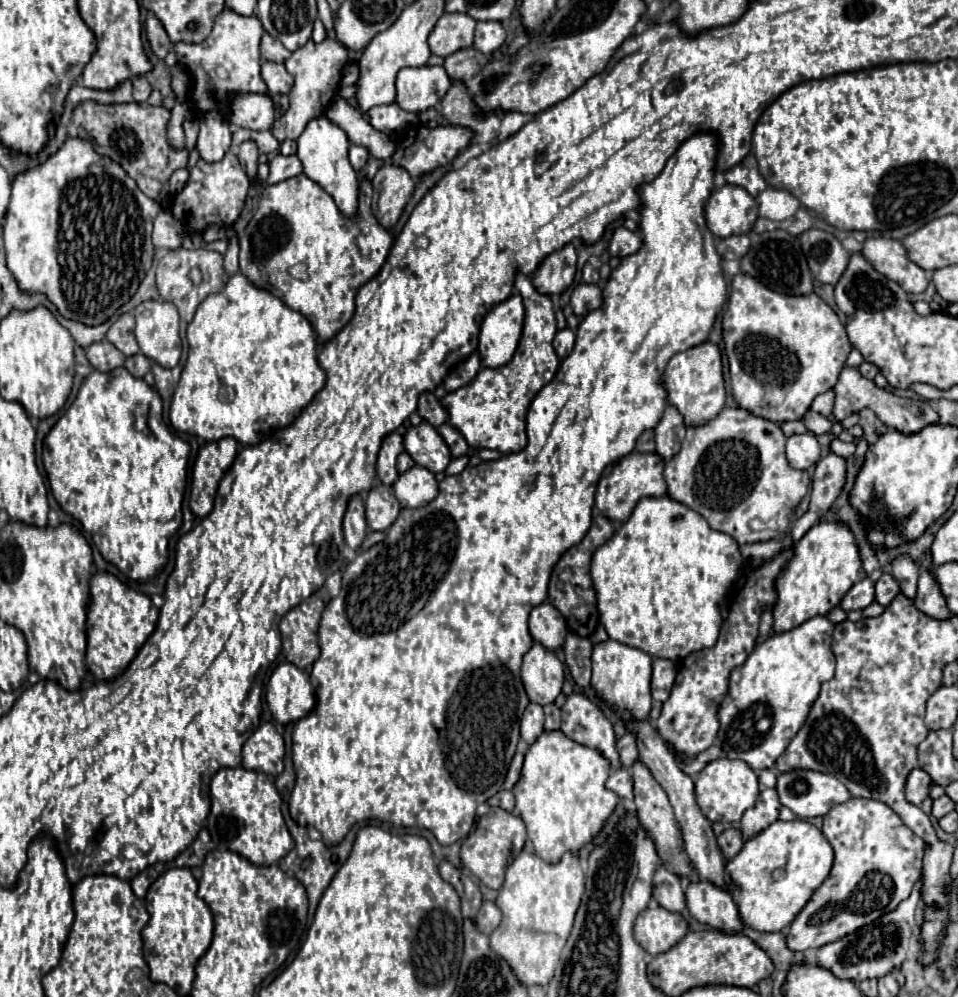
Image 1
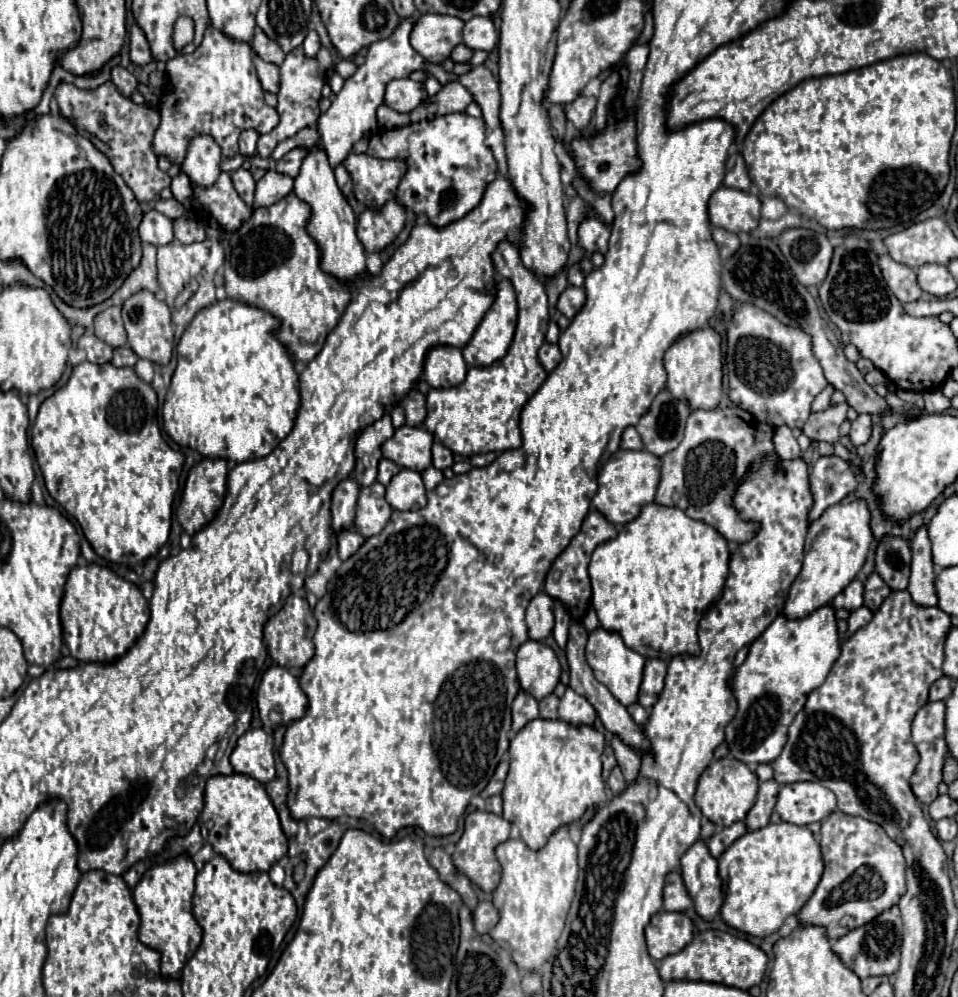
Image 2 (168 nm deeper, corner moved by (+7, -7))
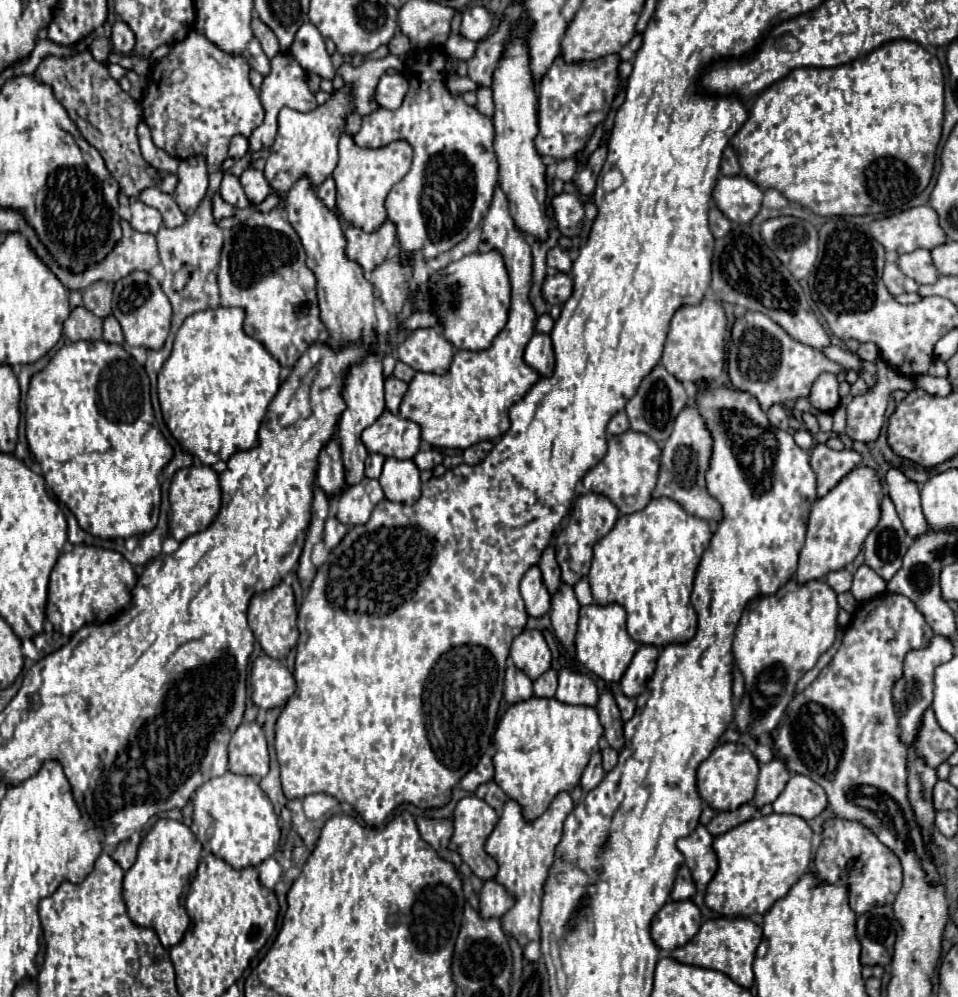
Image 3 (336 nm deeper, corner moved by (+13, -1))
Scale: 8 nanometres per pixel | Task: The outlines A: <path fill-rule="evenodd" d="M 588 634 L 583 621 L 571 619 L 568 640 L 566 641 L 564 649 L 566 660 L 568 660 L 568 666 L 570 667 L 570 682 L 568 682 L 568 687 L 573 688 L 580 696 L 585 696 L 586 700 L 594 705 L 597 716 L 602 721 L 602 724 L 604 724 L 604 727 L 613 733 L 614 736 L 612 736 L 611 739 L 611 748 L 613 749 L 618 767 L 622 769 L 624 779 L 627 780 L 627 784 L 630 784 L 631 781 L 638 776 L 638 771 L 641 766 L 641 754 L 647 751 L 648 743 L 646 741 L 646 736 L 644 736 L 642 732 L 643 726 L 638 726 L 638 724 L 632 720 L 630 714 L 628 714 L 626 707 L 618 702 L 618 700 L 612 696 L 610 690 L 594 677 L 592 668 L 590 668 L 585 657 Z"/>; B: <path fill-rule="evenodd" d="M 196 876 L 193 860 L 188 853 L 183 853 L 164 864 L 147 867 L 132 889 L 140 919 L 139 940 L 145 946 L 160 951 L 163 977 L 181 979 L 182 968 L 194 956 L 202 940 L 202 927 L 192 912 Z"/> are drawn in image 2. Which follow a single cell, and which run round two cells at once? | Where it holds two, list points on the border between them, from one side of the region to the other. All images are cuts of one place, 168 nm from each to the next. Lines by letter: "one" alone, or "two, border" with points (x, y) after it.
A: two, border (613, 734), (615, 733), (640, 754)
B: one

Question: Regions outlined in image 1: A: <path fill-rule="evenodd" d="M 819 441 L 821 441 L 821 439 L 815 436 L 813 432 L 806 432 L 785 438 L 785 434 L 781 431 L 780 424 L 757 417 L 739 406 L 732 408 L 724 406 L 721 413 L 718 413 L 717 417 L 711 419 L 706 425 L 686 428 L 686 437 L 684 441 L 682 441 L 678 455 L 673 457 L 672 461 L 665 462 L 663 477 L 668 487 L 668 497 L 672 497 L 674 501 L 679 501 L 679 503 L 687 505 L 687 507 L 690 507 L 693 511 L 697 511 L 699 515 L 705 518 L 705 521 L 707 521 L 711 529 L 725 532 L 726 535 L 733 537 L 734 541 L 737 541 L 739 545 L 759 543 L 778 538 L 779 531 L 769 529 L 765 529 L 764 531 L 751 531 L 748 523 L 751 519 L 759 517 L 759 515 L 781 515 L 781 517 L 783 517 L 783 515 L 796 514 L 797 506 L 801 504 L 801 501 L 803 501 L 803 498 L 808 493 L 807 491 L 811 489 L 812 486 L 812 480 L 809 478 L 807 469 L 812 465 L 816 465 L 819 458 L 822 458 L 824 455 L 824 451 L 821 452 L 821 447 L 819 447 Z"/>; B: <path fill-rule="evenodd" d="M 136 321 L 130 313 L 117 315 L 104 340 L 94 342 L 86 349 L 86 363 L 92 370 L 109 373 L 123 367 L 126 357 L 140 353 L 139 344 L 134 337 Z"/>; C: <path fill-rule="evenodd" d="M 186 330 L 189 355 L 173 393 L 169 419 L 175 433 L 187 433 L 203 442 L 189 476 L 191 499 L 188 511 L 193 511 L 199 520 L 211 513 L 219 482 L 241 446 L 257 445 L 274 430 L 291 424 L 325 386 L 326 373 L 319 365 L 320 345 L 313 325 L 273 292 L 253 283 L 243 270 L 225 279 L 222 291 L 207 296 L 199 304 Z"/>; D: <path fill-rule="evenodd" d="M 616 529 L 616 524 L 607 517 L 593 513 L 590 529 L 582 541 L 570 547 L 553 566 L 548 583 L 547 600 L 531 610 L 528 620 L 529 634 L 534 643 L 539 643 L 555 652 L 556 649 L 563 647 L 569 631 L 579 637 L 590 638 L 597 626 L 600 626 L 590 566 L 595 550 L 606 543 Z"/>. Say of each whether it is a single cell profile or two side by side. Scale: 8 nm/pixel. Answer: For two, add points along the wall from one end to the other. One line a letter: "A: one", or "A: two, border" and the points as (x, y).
A: two, border (786, 438), (785, 457), (787, 462), (793, 468), (806, 470)
B: two, border (105, 338), (116, 347), (126, 356)
C: two, border (203, 443), (231, 436), (241, 445)
D: two, border (546, 602), (560, 614), (569, 630)

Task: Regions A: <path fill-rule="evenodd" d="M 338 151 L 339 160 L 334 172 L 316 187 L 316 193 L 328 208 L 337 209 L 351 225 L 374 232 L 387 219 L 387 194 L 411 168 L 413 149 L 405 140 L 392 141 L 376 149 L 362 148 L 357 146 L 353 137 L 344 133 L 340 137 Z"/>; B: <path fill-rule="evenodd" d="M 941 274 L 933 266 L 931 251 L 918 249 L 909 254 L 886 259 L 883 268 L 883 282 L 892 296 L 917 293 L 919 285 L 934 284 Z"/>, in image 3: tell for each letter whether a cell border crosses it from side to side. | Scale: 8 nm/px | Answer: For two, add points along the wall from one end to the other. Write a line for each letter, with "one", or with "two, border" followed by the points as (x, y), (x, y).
A: two, border (331, 174), (335, 182), (335, 208)
B: two, border (895, 259), (896, 264), (919, 284)

